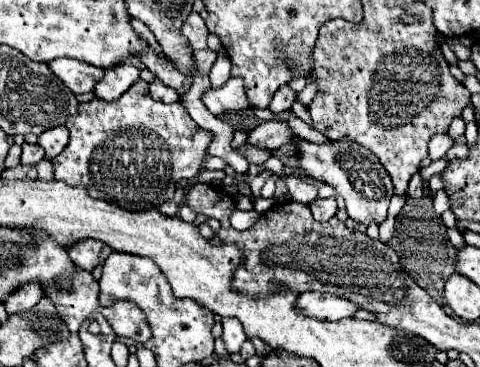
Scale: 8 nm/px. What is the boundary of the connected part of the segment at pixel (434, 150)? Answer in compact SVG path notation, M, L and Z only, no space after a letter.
M436 134L436 136L432 136L432 140L430 140L430 158L432 158L432 160L444 158L444 154L448 152L448 148L450 148L452 144L454 144L454 142L450 140L448 134Z

